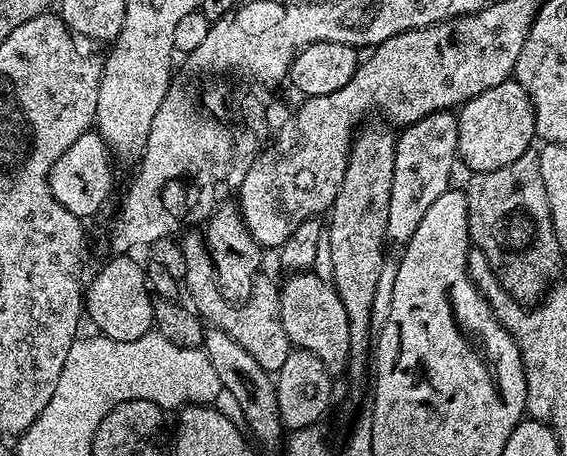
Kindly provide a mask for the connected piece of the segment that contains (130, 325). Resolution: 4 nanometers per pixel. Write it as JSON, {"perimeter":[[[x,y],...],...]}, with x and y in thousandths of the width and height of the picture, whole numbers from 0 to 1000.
{"perimeter":[[[205,559],[152,625],[152,695],[169,711],[168,728],[203,748],[250,743],[270,719],[272,651],[263,636],[256,592],[233,559]]]}

